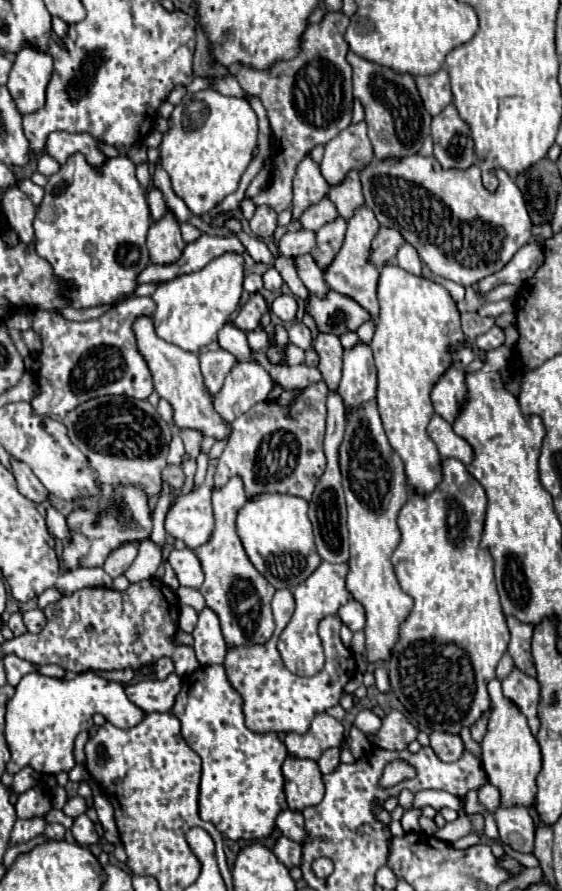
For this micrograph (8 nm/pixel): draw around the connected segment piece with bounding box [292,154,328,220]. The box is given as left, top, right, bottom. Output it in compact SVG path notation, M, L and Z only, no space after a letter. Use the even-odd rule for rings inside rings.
M310 154L304 156L304 160L296 168L294 176L294 220L300 218L300 214L310 206L320 202L328 192L328 182L320 172L320 166L312 160Z

